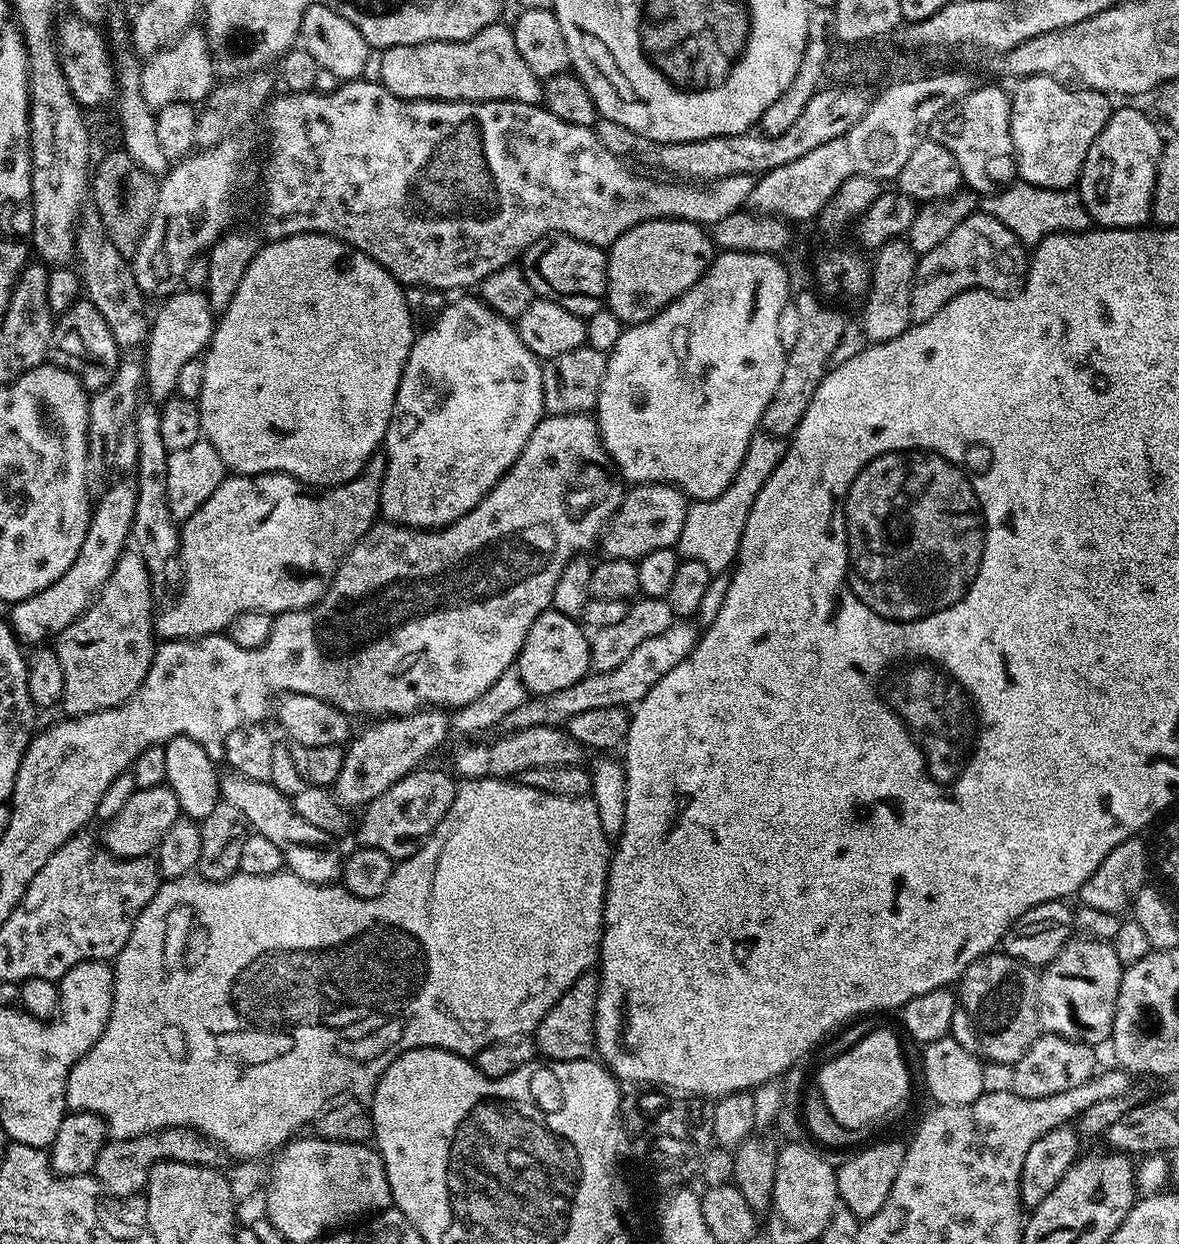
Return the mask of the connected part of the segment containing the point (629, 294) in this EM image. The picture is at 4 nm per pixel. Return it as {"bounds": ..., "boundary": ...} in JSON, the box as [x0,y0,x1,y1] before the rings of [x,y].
{"bounds":[607,220,714,326],"boundary":[[[647,220],[622,234],[607,249],[607,307],[626,326],[640,324],[660,312],[686,290],[705,279],[714,259],[714,241],[699,224],[688,220]]]}

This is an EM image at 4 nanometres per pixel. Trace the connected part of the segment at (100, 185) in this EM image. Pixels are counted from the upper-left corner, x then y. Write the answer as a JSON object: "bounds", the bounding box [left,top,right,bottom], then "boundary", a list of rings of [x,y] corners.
{"bounds":[90,150,157,258],"boundary":[[[123,150],[102,157],[98,164],[99,160],[90,180],[90,196],[96,199],[94,212],[101,216],[102,226],[110,242],[123,256],[130,258],[138,250],[148,229],[152,208],[156,205],[157,181]]]}

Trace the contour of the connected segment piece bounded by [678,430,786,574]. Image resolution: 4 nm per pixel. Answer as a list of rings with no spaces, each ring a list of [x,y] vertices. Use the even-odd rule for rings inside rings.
[[[763,430],[751,436],[750,446],[746,446],[746,458],[742,458],[742,466],[738,474],[734,474],[730,486],[726,486],[718,498],[689,503],[678,545],[683,559],[702,562],[702,566],[714,574],[727,573],[735,565],[736,556],[740,553],[742,530],[746,530],[746,518],[750,518],[754,498],[761,492],[762,486],[766,486],[766,478],[770,478],[785,451],[785,441],[779,436]]]

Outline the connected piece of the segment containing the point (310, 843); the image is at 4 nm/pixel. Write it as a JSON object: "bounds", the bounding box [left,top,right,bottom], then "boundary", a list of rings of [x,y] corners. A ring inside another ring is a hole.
{"bounds":[220,770,344,885],"boundary":[[[228,770],[220,777],[220,798],[246,814],[251,831],[262,834],[262,838],[270,838],[270,842],[282,850],[287,871],[311,884],[335,885],[340,880],[344,861],[337,841],[326,830],[318,830],[318,826],[306,822],[306,818],[294,810],[291,799],[283,796],[273,784]]]}

